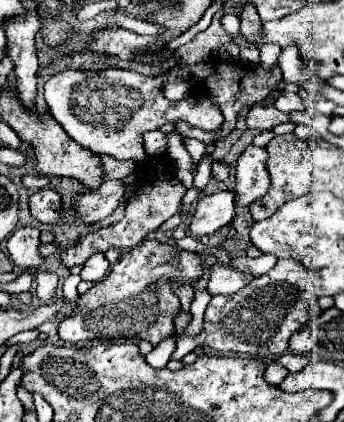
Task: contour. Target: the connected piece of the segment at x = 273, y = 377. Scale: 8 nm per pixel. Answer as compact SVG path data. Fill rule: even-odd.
M269 365L269 367L265 369L265 381L271 383L271 385L279 386L281 381L283 381L283 377L286 377L287 374L287 370L284 367ZM277 369L281 369L281 371L277 371Z

